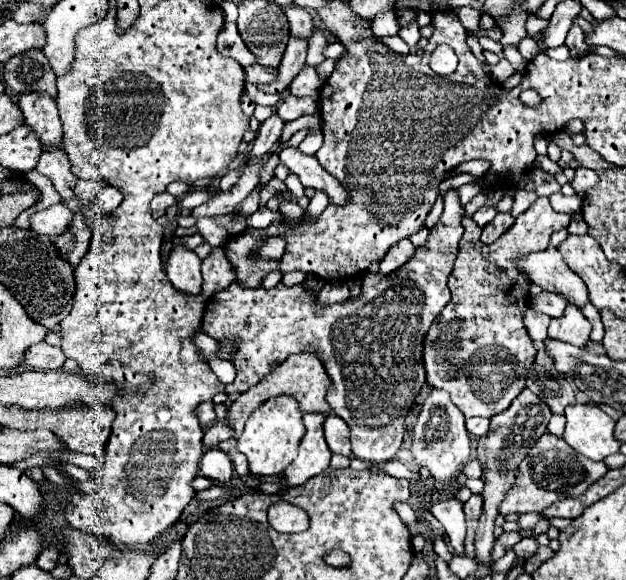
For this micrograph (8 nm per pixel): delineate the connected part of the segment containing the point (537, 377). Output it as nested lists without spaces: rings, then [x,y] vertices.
[[[538,348],[536,360],[532,364],[532,372],[528,372],[526,386],[536,396],[540,396],[540,400],[544,400],[552,412],[558,414],[564,414],[564,408],[576,402],[574,388],[570,386],[564,374],[556,372],[546,348]]]

